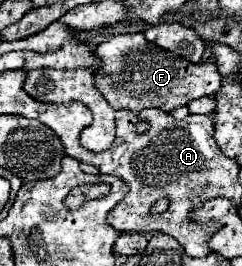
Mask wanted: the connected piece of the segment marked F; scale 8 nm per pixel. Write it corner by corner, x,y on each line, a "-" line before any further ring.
142,33
114,35
104,39
98,43
94,53
102,59
102,65
94,69
96,87
114,109
130,107
132,111
140,111
146,107
158,107
162,111
172,111
174,107
188,105
194,99
220,91
222,77
212,61
186,63
186,59
146,41

